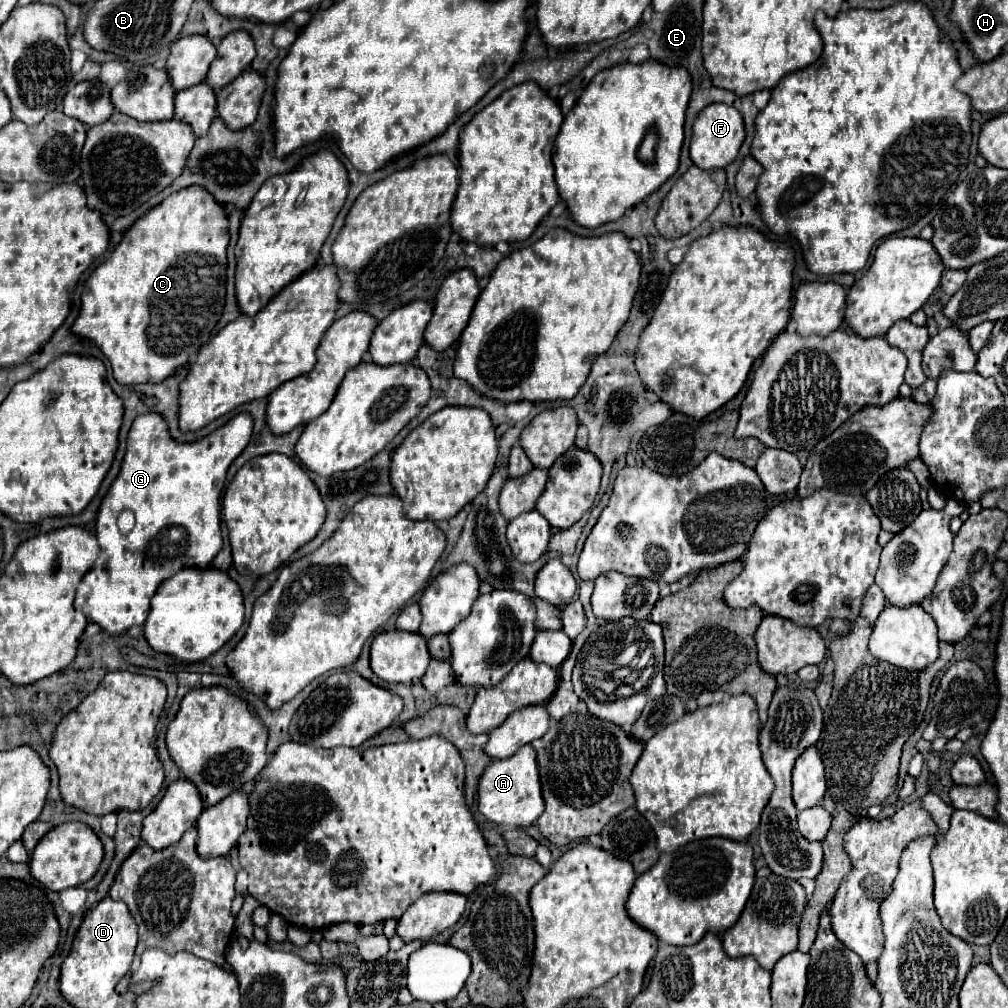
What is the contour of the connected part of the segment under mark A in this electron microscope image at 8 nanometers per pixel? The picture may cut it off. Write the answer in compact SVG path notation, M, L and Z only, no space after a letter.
M532 745L520 747L508 759L494 759L478 779L478 809L480 813L498 823L510 827L528 827L532 825L544 811L544 799L540 789L536 753Z

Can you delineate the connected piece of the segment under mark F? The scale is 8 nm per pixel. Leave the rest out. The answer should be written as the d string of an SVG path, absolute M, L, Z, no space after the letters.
M716 103L716 105L708 105L700 111L700 115L696 117L694 125L692 125L692 141L690 141L690 159L696 167L708 171L708 169L724 169L726 165L730 165L736 155L738 149L744 141L744 121L742 115L734 109L728 107L724 103Z

